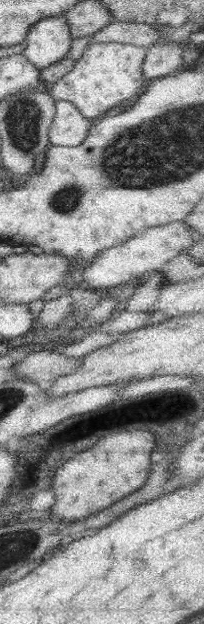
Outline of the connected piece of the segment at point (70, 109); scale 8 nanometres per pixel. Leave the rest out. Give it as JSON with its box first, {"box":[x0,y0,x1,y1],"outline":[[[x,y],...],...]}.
{"box":[49,100,94,147],"outline":[[[57,100],[49,127],[50,146],[78,147],[87,138],[94,121],[86,119],[71,102]]]}

